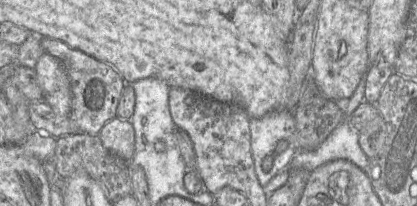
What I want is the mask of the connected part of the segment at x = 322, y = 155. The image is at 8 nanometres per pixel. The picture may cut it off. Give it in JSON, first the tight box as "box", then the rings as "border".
{"box":[289,120,369,172],"border":[[[344,120],[336,127],[326,140],[314,150],[299,150],[289,164],[292,168],[304,169],[308,172],[334,160],[344,159],[365,170],[369,158],[359,144],[359,130]]]}

